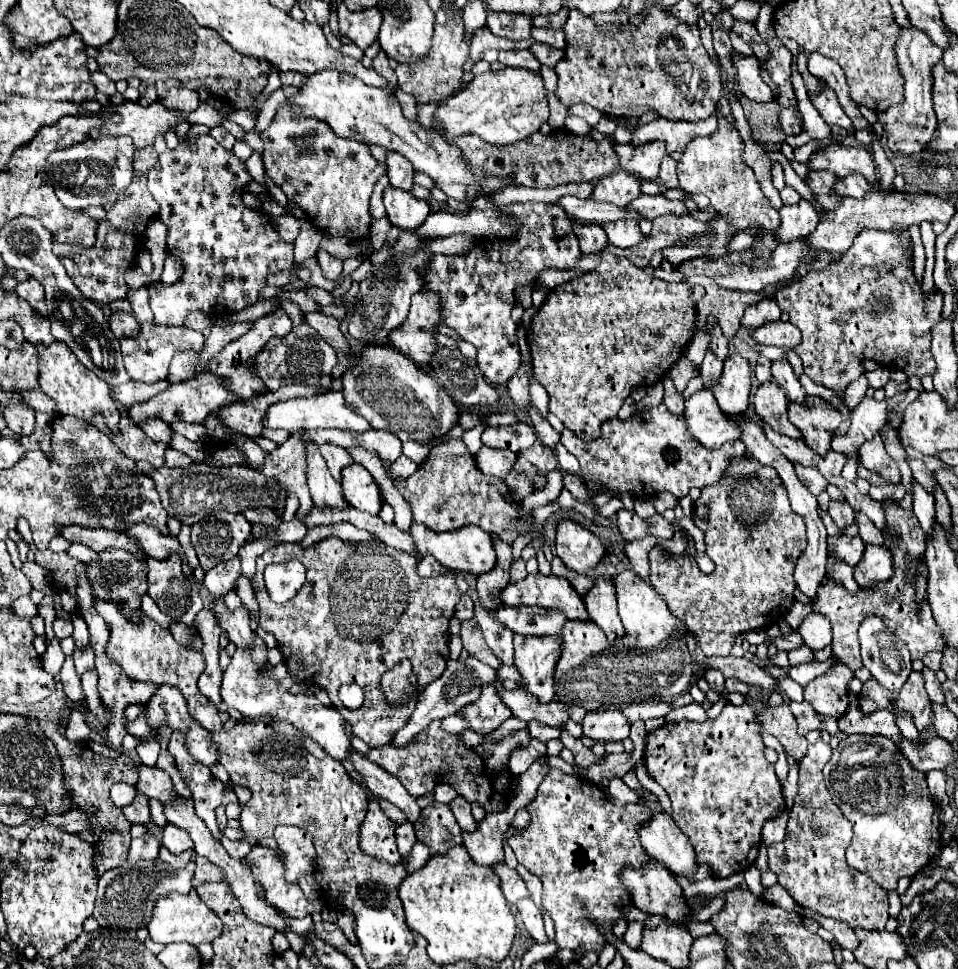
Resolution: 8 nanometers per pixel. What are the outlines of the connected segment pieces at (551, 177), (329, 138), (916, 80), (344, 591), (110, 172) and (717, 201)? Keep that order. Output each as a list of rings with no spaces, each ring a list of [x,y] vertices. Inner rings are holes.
[[[554,130],[550,134],[534,132],[532,136],[528,136],[528,140],[518,140],[516,144],[506,144],[506,146],[488,144],[474,134],[458,136],[448,144],[454,144],[464,152],[464,158],[470,160],[474,172],[496,174],[496,176],[512,174],[522,186],[532,186],[532,188],[560,186],[568,182],[596,182],[604,174],[608,176],[618,170],[618,156],[612,150],[610,138],[594,142],[574,136],[568,130]]]
[[[286,102],[280,104],[276,118],[260,137],[264,141],[266,174],[308,214],[318,230],[352,240],[368,236],[372,222],[370,196],[378,178],[386,174],[386,164],[378,162],[368,146],[356,140],[340,140],[328,124],[292,112]]]
[[[902,28],[896,42],[896,56],[906,80],[906,100],[904,104],[892,106],[884,112],[878,112],[878,122],[886,132],[886,144],[892,152],[900,156],[910,156],[922,152],[926,142],[936,130],[936,114],[932,106],[932,66],[942,58],[942,50],[932,44],[932,40],[918,28]]]
[[[334,536],[310,548],[278,544],[256,560],[258,572],[252,586],[260,604],[260,626],[276,636],[290,676],[326,688],[330,700],[340,700],[338,688],[342,684],[356,682],[364,690],[364,704],[352,710],[346,720],[354,736],[372,748],[390,744],[418,702],[416,696],[412,704],[400,708],[384,704],[384,696],[380,696],[382,674],[396,666],[398,660],[408,658],[418,676],[420,690],[424,690],[432,680],[440,678],[450,660],[448,622],[460,600],[456,572],[446,570],[440,576],[422,578],[416,572],[418,562],[418,558],[382,542],[346,544]],[[294,558],[306,566],[306,582],[296,598],[274,604],[264,590],[262,572],[268,564]]]
[[[116,136],[108,140],[86,140],[82,144],[76,144],[68,148],[66,152],[58,152],[58,198],[64,202],[68,210],[84,210],[88,206],[112,206],[118,200],[118,194],[124,192],[124,188],[132,182],[134,176],[134,144],[128,140],[128,136]]]
[[[718,110],[718,118],[720,118],[720,126],[716,128],[716,132],[708,138],[696,138],[690,144],[686,144],[686,148],[682,150],[682,160],[678,162],[680,188],[690,194],[706,194],[710,198],[710,204],[722,214],[720,220],[710,222],[710,226],[714,230],[710,236],[702,236],[694,242],[686,242],[686,246],[705,247],[704,258],[717,259],[718,256],[728,254],[726,244],[738,230],[744,230],[748,226],[758,226],[762,230],[760,240],[754,244],[758,260],[754,260],[750,266],[752,268],[760,266],[760,264],[766,266],[772,250],[778,244],[774,240],[774,230],[780,226],[780,216],[778,216],[778,210],[770,204],[770,200],[760,190],[760,184],[758,184],[752,168],[748,168],[742,162],[744,144],[740,140],[740,134],[722,116],[720,110]]]

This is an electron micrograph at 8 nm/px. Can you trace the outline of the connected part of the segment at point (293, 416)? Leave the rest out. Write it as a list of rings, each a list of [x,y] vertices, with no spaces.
[[[342,392],[316,394],[312,398],[292,398],[286,402],[272,404],[272,408],[268,408],[268,414],[264,418],[264,426],[266,428],[284,428],[290,432],[316,430],[316,428],[340,428],[340,430],[350,430],[350,432],[366,432],[372,428],[368,424],[368,420],[364,420],[354,408],[346,406]]]

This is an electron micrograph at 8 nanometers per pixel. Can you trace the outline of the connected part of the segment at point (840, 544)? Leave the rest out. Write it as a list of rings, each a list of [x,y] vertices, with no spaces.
[[[828,536],[828,554],[836,556],[838,560],[844,560],[848,566],[856,566],[864,554],[864,542],[848,536]]]

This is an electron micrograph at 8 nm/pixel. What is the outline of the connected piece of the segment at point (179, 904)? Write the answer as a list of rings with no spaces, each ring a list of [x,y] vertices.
[[[192,888],[188,894],[178,894],[178,892],[170,892],[166,896],[160,896],[160,900],[156,900],[156,908],[152,912],[152,918],[148,922],[148,932],[150,938],[154,942],[160,944],[172,944],[172,942],[188,942],[188,944],[202,944],[202,942],[212,942],[216,936],[220,936],[222,932],[222,922],[216,916],[216,912],[212,908],[208,908],[198,892]]]

